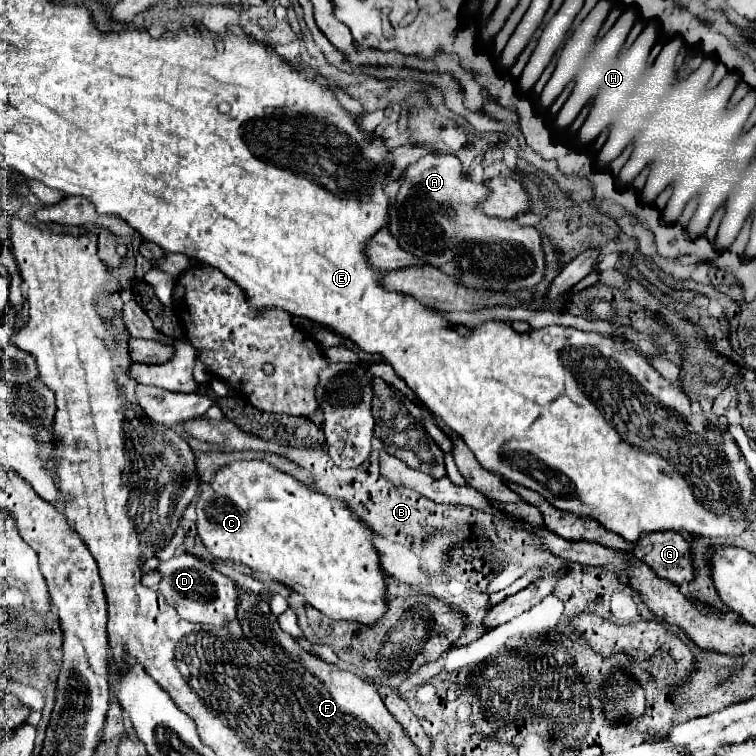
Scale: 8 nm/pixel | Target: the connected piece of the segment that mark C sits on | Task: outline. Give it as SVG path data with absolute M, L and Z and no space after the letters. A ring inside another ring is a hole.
M237 460L237 462L233 462L231 466L219 470L219 472L215 474L213 482L211 482L211 488L209 488L207 492L203 492L201 498L197 500L197 532L199 532L201 540L203 540L203 544L207 546L209 554L211 554L215 560L241 562L241 564L245 564L245 566L249 566L249 568L253 568L253 570L259 570L259 572L267 574L269 578L273 578L273 580L277 580L277 582L289 586L289 588L295 590L295 592L299 592L299 594L307 600L309 606L317 608L319 612L323 612L323 614L329 616L331 620L349 620L349 622L357 622L357 624L361 624L361 626L375 626L375 624L383 618L383 614L387 612L387 602L389 602L389 600L387 600L385 572L383 572L383 568L381 568L381 562L379 562L379 554L377 554L377 550L375 550L375 544L373 544L373 540L371 540L369 534L367 534L367 528L369 528L369 526L365 524L365 520L361 520L361 518L353 512L353 508L351 508L347 502L343 502L343 500L339 500L339 498L331 498L331 496L327 496L327 494L321 494L321 492L317 492L317 490L313 490L313 488L301 484L299 480L295 480L295 478L291 478L291 476L279 472L277 468L273 468L271 464L267 464L267 462L263 462L263 460Z

